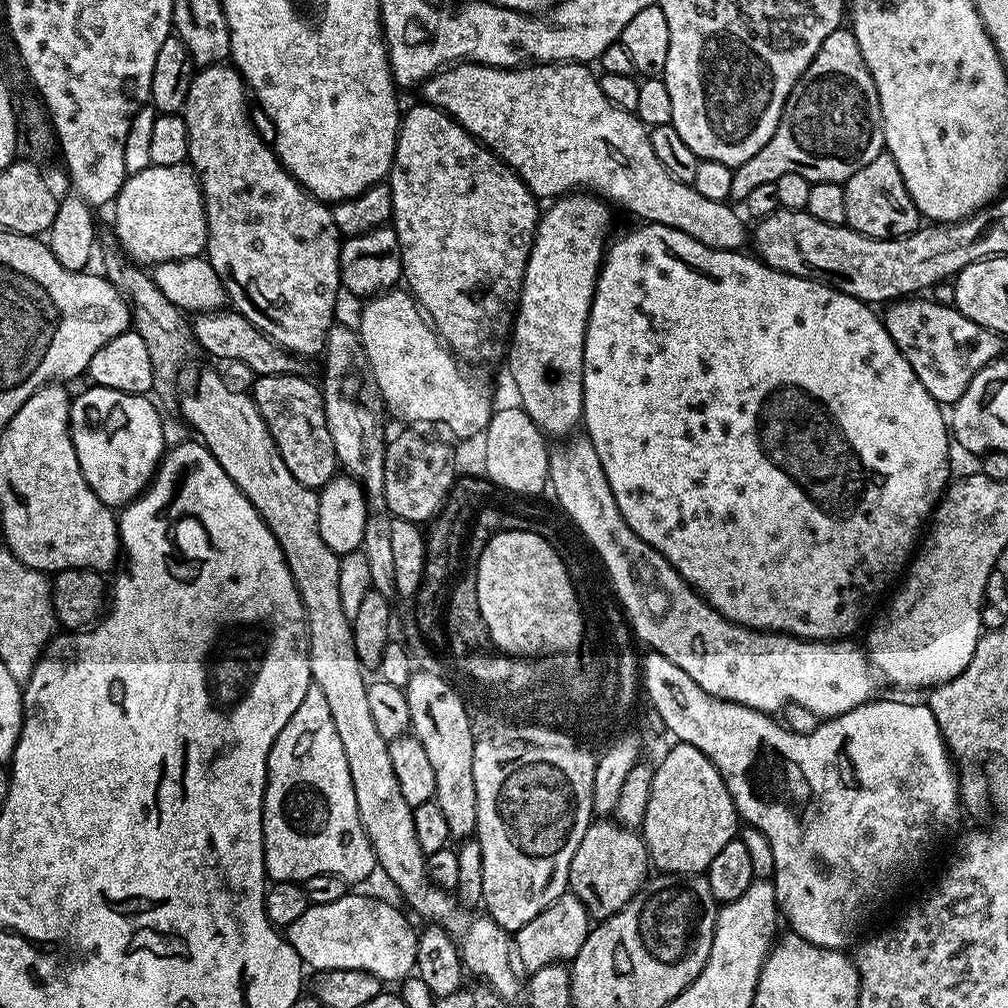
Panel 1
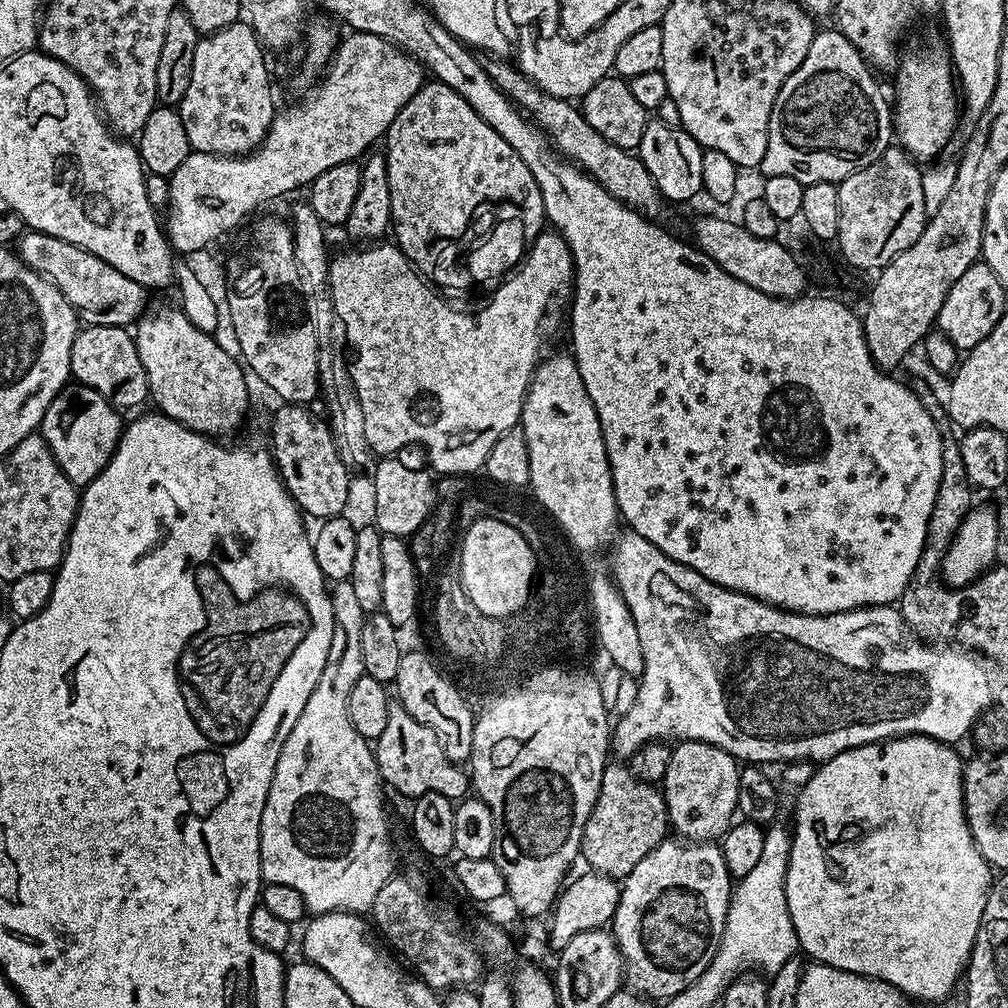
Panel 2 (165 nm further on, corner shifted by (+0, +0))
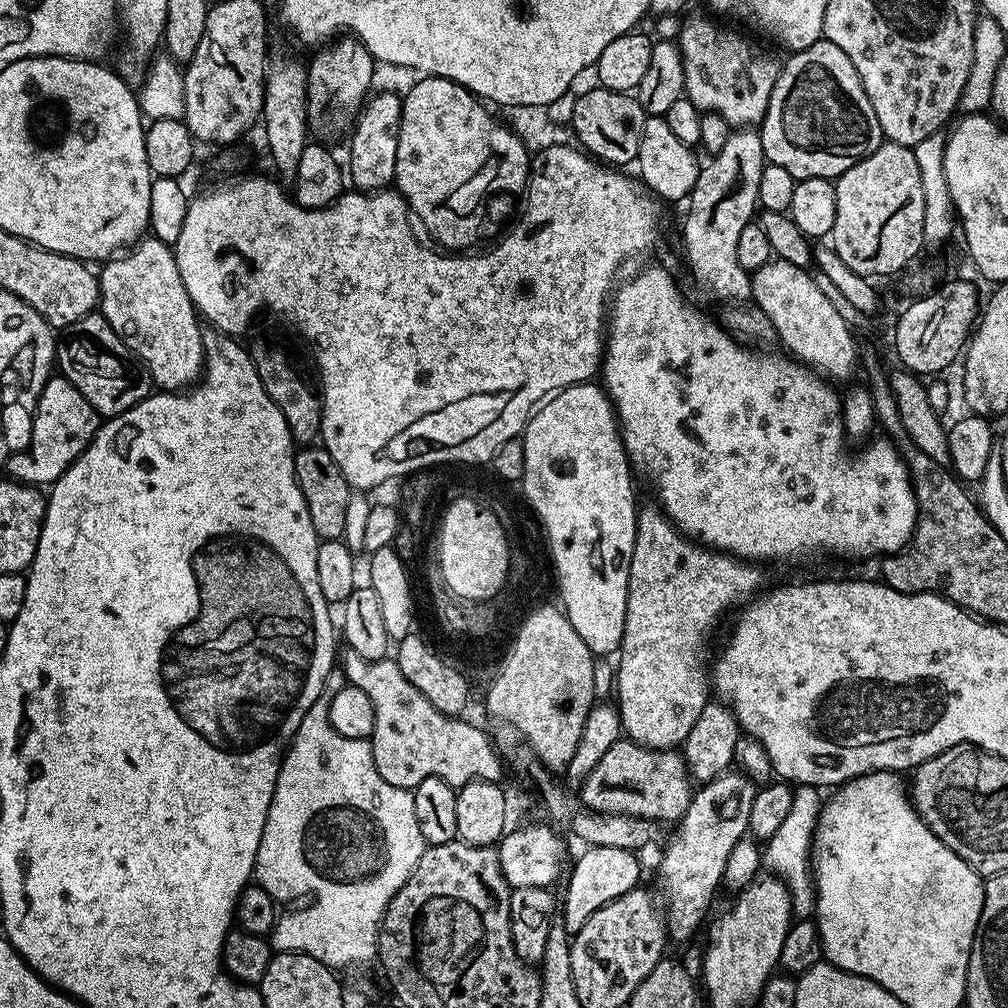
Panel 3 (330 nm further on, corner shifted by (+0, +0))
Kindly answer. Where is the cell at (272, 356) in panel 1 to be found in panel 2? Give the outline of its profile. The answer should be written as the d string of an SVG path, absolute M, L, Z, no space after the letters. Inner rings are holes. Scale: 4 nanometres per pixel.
M31 230L19 237L19 244L20 261L49 280L62 294L62 298L70 302L77 317L85 325L128 326L139 320L149 307L149 289L126 278L126 274L118 274L110 262L102 262L102 258L90 254L90 250L82 246L74 246L70 242L62 242L62 238Z

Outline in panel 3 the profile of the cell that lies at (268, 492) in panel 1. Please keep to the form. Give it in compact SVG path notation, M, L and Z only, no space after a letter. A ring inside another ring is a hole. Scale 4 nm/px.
M144 238L127 254L109 259L101 268L99 311L114 334L148 369L153 385L160 390L184 390L195 385L204 370L202 324L190 294L186 294L182 274L178 274L175 251L158 239Z

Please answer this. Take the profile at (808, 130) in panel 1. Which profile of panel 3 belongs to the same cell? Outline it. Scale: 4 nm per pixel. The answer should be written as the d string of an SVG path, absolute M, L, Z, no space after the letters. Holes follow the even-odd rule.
M819 39L809 48L792 52L789 60L783 61L778 82L770 94L768 109L758 131L764 147L764 158L767 163L782 166L790 170L797 182L806 178L835 178L850 170L859 160L865 160L884 140L884 131L878 126L878 114L870 106L870 98L854 70L854 62L838 46L826 39Z

